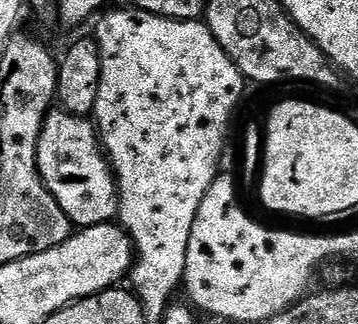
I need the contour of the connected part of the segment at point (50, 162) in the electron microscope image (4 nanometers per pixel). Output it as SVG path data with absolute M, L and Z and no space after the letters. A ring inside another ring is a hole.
M51 110L38 139L38 173L52 198L79 229L111 223L118 215L118 181L100 143L98 129L87 117Z

